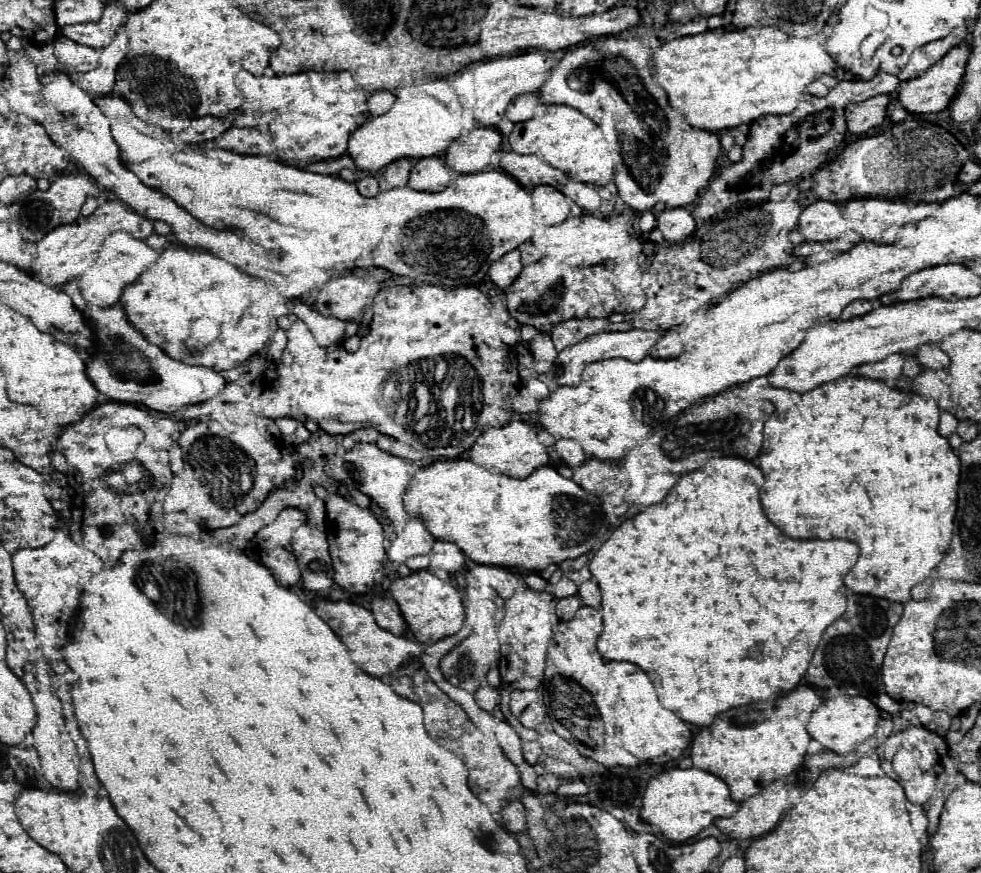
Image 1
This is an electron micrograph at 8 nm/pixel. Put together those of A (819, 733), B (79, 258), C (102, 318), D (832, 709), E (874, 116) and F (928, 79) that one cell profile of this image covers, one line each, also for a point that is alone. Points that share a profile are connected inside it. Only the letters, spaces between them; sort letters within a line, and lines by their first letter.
A D
B
C
E
F

